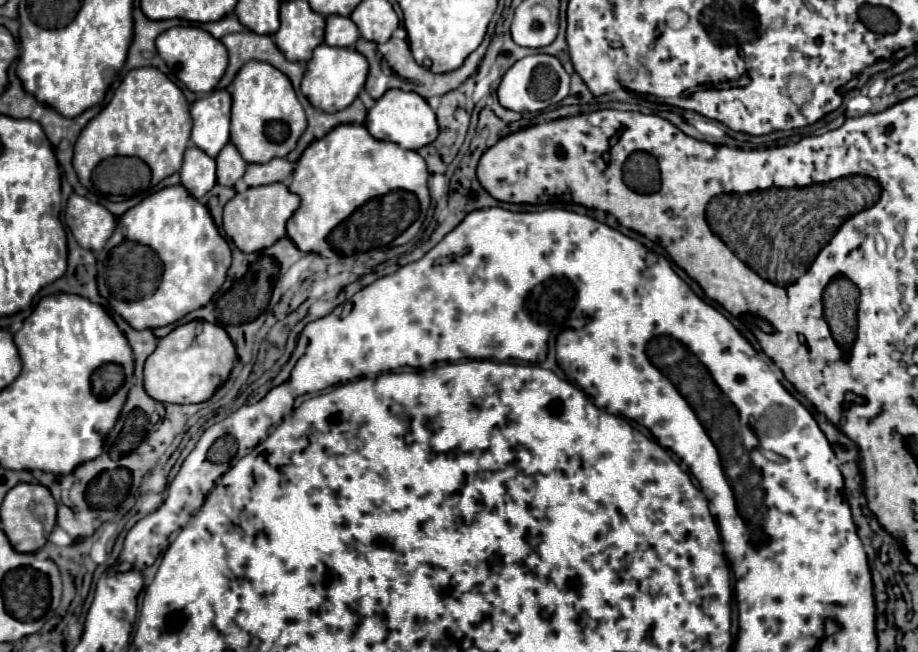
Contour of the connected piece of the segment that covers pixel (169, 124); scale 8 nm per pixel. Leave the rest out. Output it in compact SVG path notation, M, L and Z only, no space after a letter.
M155 67L131 69L117 87L113 99L81 131L75 143L73 167L79 175L79 181L91 189L91 171L101 159L113 155L139 157L151 167L151 185L155 186L161 179L179 171L183 151L189 145L189 133L189 103L181 89Z

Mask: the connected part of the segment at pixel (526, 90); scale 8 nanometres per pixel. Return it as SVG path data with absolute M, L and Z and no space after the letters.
M537 53L519 59L505 75L497 89L499 103L511 111L543 111L557 105L561 99L569 95L569 75L563 69L561 61L553 55Z

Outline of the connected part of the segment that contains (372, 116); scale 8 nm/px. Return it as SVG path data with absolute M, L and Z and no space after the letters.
M389 89L381 99L377 99L375 107L369 109L365 127L375 139L381 141L391 141L401 145L403 149L421 149L435 141L439 129L437 129L437 119L431 107L423 97L411 91L401 91L401 89Z

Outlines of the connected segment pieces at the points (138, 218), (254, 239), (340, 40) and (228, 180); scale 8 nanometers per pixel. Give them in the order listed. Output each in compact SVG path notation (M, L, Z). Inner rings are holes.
M171 185L151 193L141 203L137 203L135 207L131 207L127 213L119 217L119 227L121 230L117 228L106 244L106 249L111 250L107 261L107 285L111 289L109 303L133 329L155 329L155 327L175 323L183 319L187 313L207 305L213 299L213 295L221 289L227 277L227 269L231 267L231 249L227 241L221 239L209 209L203 203L199 203L195 197L191 197L191 193L183 189L183 185ZM119 231L123 231L123 235L131 241L117 244L122 240L116 235Z
M285 183L249 187L247 191L237 193L231 201L227 201L223 213L223 229L243 253L255 253L271 247L275 241L285 237L285 223L297 207L299 195L291 193Z
M327 17L325 27L325 43L349 47L359 39L359 29L349 17Z
M227 143L221 149L221 153L217 155L217 183L233 187L237 183L237 179L243 177L245 169L247 169L247 163L243 161L243 157L235 149L235 145Z

